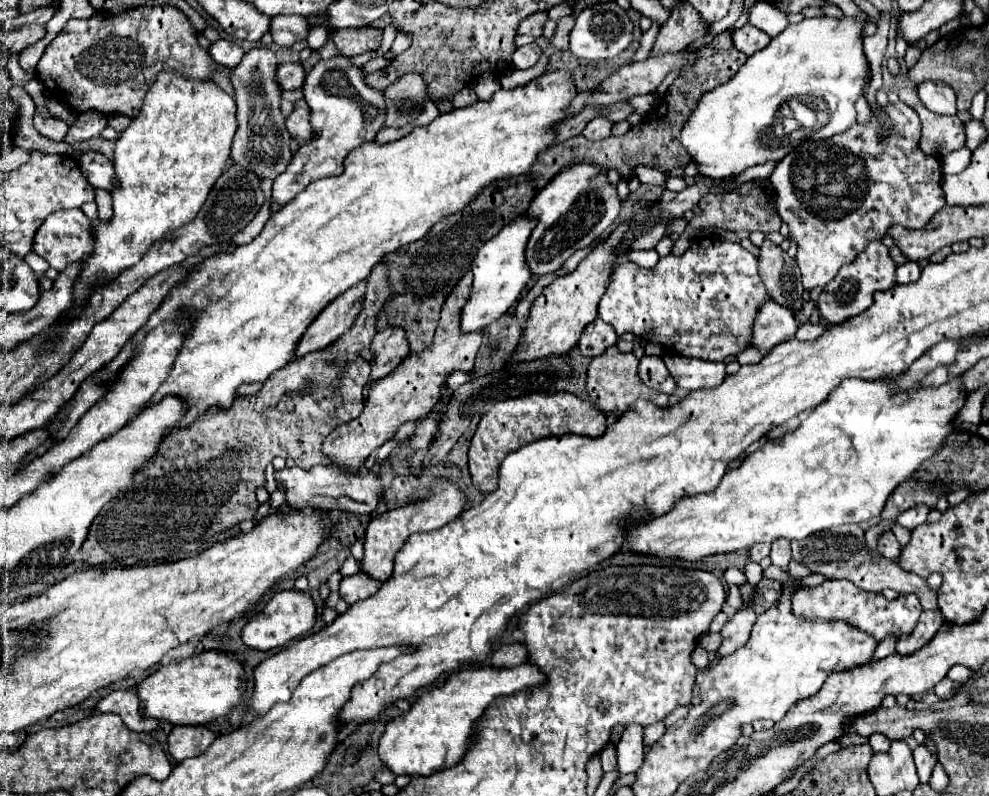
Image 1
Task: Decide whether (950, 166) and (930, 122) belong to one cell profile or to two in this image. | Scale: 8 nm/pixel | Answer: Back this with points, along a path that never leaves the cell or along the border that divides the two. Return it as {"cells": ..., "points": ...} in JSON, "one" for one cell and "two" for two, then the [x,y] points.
{"cells":"two","points":[[940,159],[940,157],[945,156],[945,154],[953,152],[953,150],[958,150],[959,148],[965,147]]}

